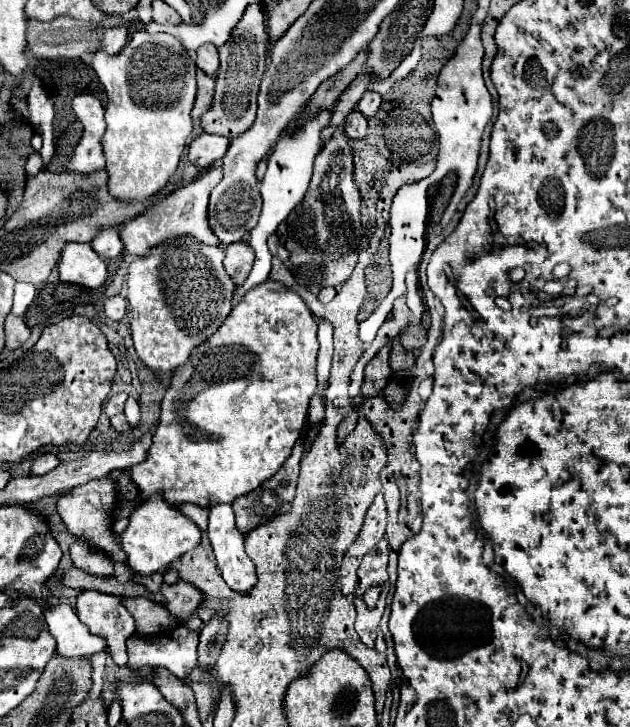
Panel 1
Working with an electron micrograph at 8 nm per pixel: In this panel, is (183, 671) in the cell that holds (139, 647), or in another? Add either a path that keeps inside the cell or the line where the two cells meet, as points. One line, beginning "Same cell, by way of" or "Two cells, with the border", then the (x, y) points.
Same cell, by way of (180, 669)

